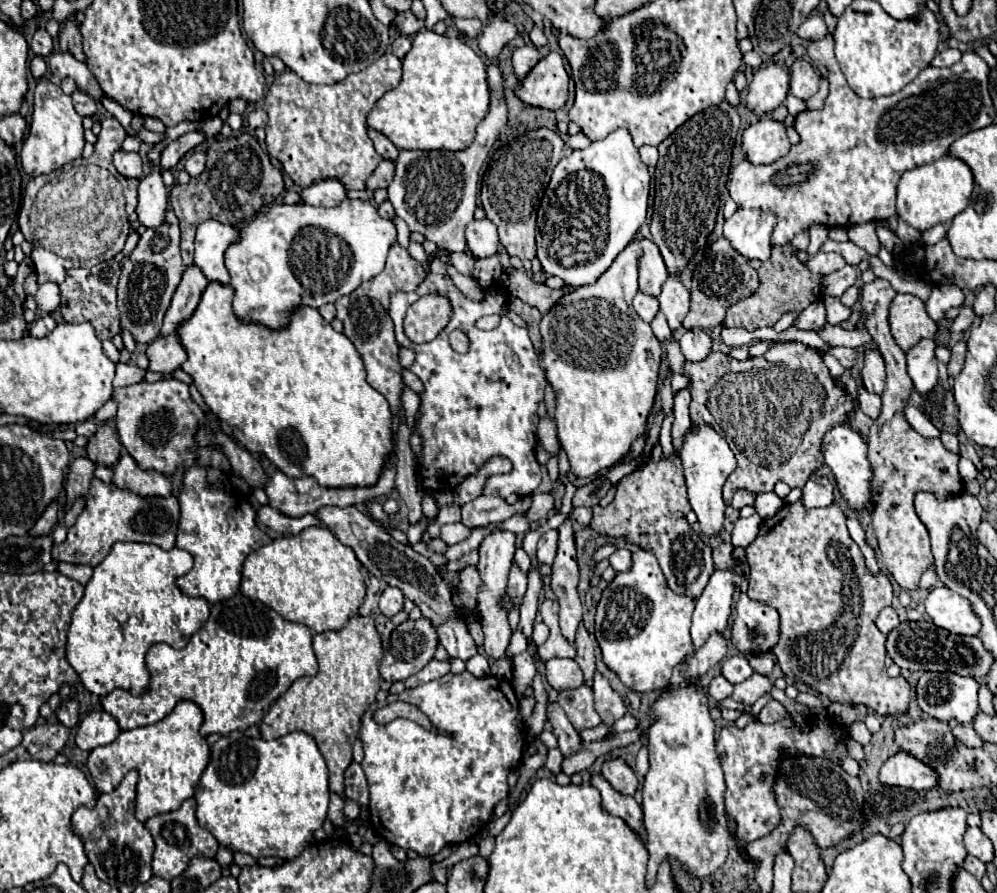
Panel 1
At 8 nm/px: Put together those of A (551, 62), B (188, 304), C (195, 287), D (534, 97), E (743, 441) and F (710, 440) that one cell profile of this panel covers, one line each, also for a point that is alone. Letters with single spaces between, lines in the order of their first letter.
A D
B C
E
F

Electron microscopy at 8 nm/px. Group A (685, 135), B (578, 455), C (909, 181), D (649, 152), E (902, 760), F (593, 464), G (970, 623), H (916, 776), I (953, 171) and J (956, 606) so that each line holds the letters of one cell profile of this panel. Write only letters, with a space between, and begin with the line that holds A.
A
B F
C I
D
E H
G J

